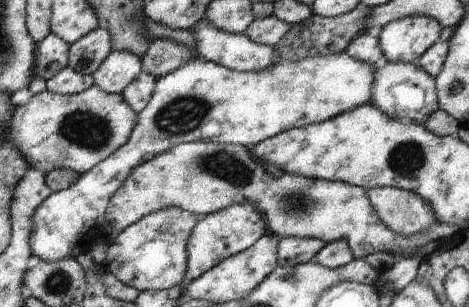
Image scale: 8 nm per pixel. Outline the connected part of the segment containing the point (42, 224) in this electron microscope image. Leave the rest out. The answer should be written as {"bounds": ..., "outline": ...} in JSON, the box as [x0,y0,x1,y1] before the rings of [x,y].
{"bounds":[29,51,374,263],"outline":[[[345,51],[336,55],[302,59],[296,63],[285,61],[280,65],[268,67],[264,71],[254,71],[254,73],[232,71],[219,63],[195,56],[190,63],[185,63],[172,73],[157,78],[150,101],[140,113],[137,113],[132,133],[122,147],[104,161],[97,163],[96,167],[92,167],[88,173],[81,174],[80,179],[72,187],[52,192],[50,197],[34,211],[29,235],[33,261],[54,263],[69,256],[75,257],[80,253],[89,255],[93,244],[99,238],[109,199],[122,187],[128,174],[141,163],[146,163],[149,157],[160,155],[171,147],[186,142],[211,141],[250,147],[290,129],[300,129],[306,125],[328,121],[345,111],[352,111],[356,107],[371,103],[374,68],[368,63],[352,59],[352,56]]]}

